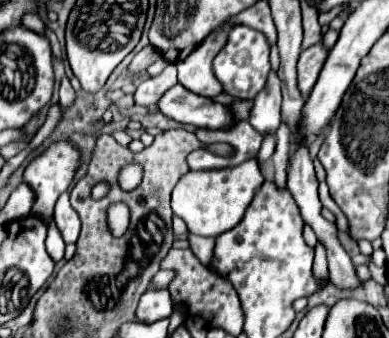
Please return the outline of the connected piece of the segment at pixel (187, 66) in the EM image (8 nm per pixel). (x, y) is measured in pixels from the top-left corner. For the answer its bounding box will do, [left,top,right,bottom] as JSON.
[177,26,233,98]

